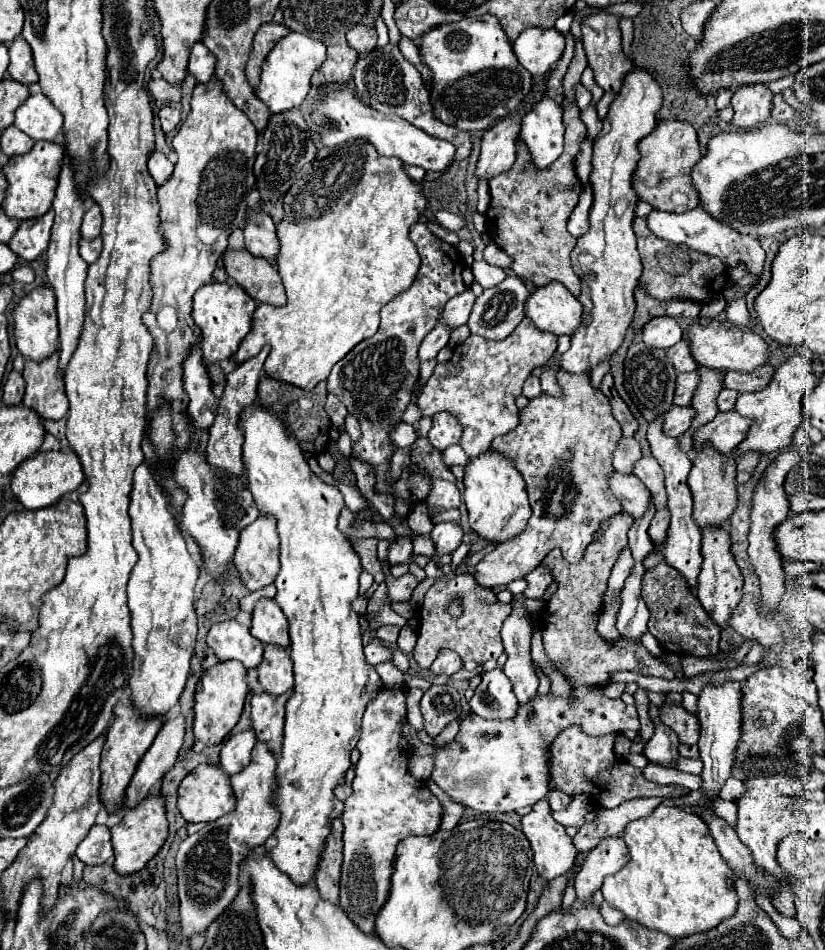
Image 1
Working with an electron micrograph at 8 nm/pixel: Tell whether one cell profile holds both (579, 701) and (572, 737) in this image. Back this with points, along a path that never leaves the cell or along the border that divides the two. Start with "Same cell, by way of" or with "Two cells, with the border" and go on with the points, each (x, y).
Two cells, with the border (549, 748), (554, 739), (557, 739), (557, 736), (569, 726), (580, 726), (584, 733), (593, 736), (616, 734)

